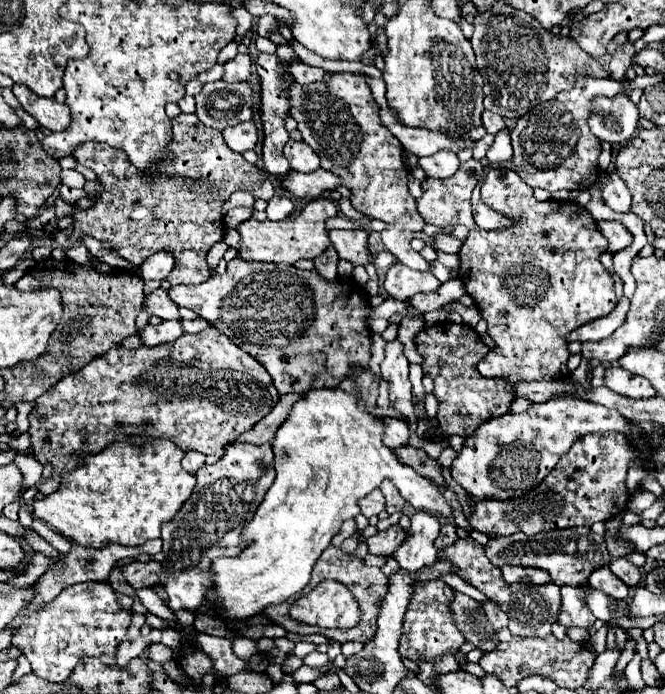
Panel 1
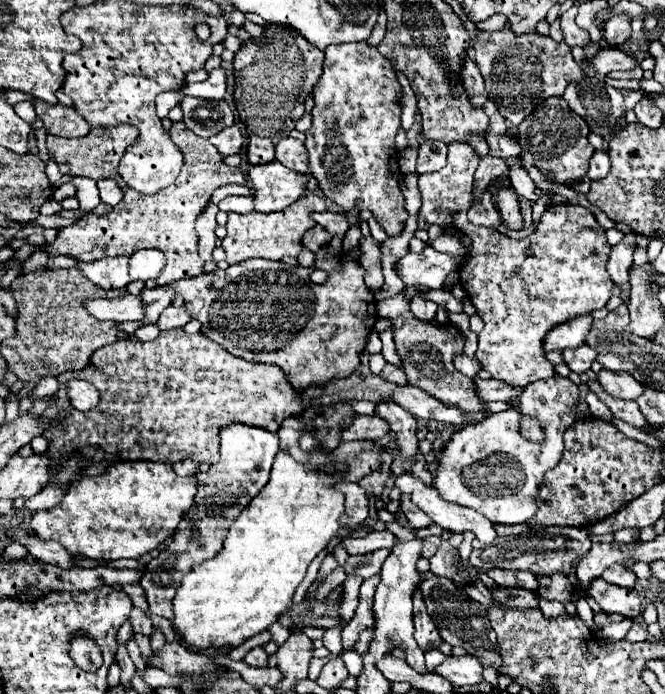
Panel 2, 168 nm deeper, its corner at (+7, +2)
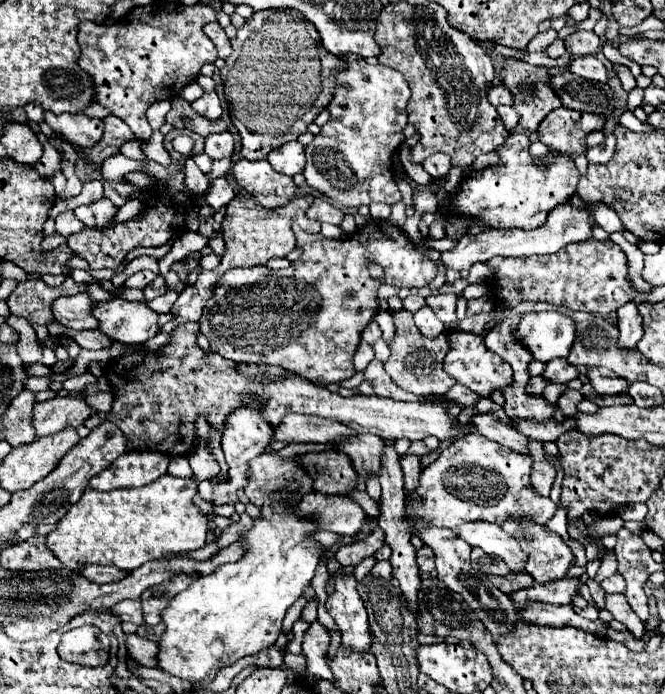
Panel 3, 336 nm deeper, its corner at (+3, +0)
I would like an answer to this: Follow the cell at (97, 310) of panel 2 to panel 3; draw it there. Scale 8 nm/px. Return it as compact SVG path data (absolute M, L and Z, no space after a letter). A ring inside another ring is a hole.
M86 293L72 297L58 297L52 305L54 319L68 329L94 329L94 319L90 319L90 303L94 303Z

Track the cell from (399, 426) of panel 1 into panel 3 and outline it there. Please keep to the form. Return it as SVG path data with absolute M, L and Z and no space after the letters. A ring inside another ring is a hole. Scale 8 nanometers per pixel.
M286 415L282 423L274 429L270 449L280 451L282 447L290 443L332 443L340 441L340 437L356 435L352 429L346 425L332 421L332 419L322 419L322 417L308 417L308 415Z

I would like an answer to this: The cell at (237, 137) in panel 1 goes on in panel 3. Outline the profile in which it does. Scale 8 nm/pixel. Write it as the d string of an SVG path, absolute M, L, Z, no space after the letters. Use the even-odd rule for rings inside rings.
M220 131L220 133L212 133L206 137L204 143L204 153L210 159L224 159L224 157L232 157L234 151L234 139L228 131Z

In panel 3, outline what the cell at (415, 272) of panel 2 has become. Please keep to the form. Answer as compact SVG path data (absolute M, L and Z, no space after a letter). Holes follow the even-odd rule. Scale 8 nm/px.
M564 203L558 205L554 211L550 211L546 223L538 229L484 229L478 235L468 235L464 233L458 241L458 245L446 253L442 253L442 265L438 267L440 271L444 271L446 267L452 269L470 269L476 261L490 261L494 257L528 257L528 255L552 255L558 249L562 249L568 243L580 243L580 241L588 241L592 239L592 227L596 225L596 219L592 215L592 211L576 207L572 203Z

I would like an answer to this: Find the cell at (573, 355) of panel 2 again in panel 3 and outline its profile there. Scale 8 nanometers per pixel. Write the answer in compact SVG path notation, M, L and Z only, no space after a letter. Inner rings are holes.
M550 359L550 363L546 363L546 369L542 371L542 377L548 383L568 383L578 377L578 371L576 367L570 367L566 359Z

